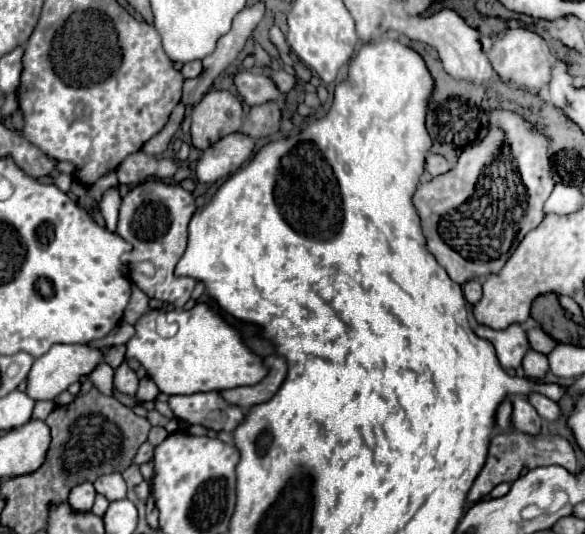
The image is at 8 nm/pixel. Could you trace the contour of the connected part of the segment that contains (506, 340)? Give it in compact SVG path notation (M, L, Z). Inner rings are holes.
M472 325L472 331L478 337L482 337L494 345L496 357L498 357L502 369L518 369L524 353L530 349L526 331L522 329L522 325L510 325L510 329L500 329L500 331L482 329L482 325Z

